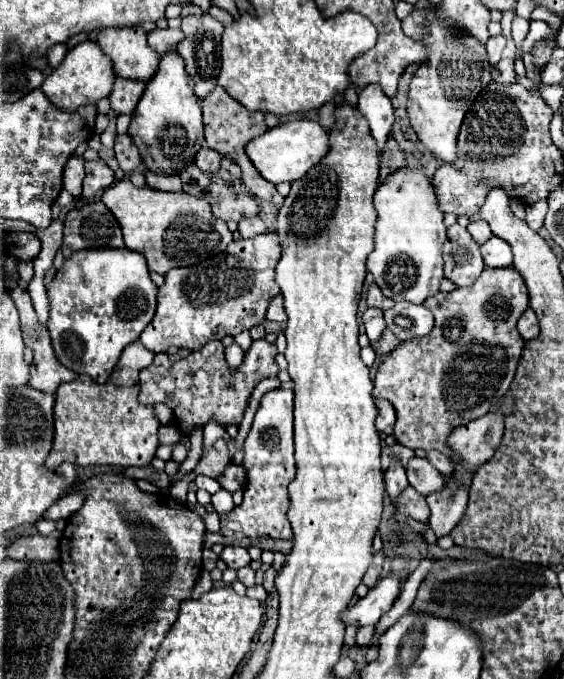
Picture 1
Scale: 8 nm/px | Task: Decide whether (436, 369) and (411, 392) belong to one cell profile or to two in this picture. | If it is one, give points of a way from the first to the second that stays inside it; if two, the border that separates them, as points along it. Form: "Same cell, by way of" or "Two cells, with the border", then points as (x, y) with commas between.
Same cell, by way of (424, 389), (411, 391)

